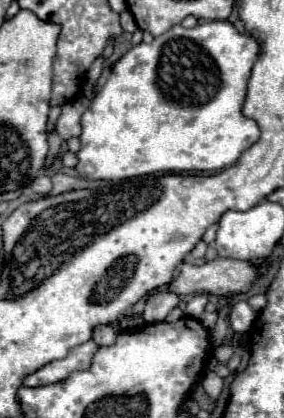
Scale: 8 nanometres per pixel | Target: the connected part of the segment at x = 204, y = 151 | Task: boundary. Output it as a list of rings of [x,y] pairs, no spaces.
[[[229,20],[201,22],[193,28],[173,26],[151,44],[133,46],[113,66],[109,80],[81,118],[83,150],[77,154],[77,172],[89,180],[123,180],[155,172],[211,172],[233,166],[241,152],[259,140],[257,122],[243,116],[247,80],[257,56],[257,40],[241,34]]]

